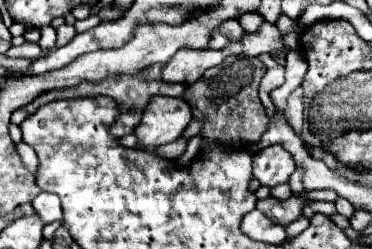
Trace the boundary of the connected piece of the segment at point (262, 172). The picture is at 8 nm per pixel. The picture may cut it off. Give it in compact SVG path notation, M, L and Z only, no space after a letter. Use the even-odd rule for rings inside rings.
M271 145L253 155L253 175L261 181L261 185L275 187L279 183L287 183L291 173L295 171L295 161L283 145Z

